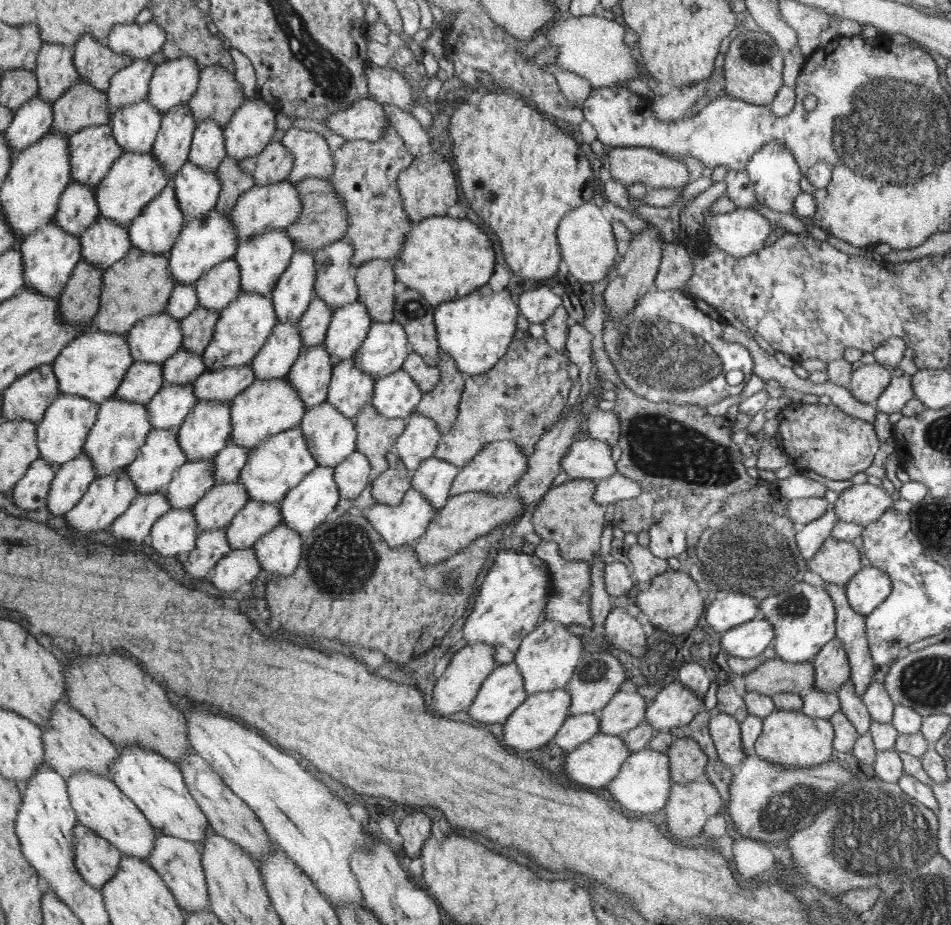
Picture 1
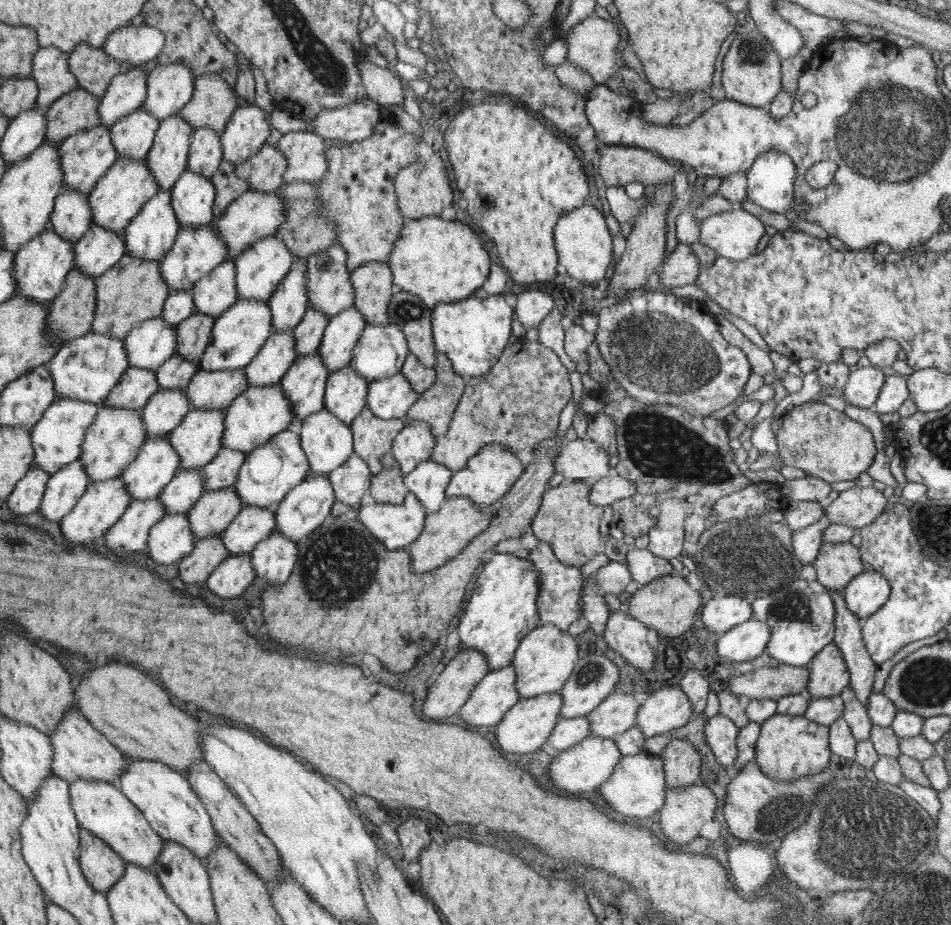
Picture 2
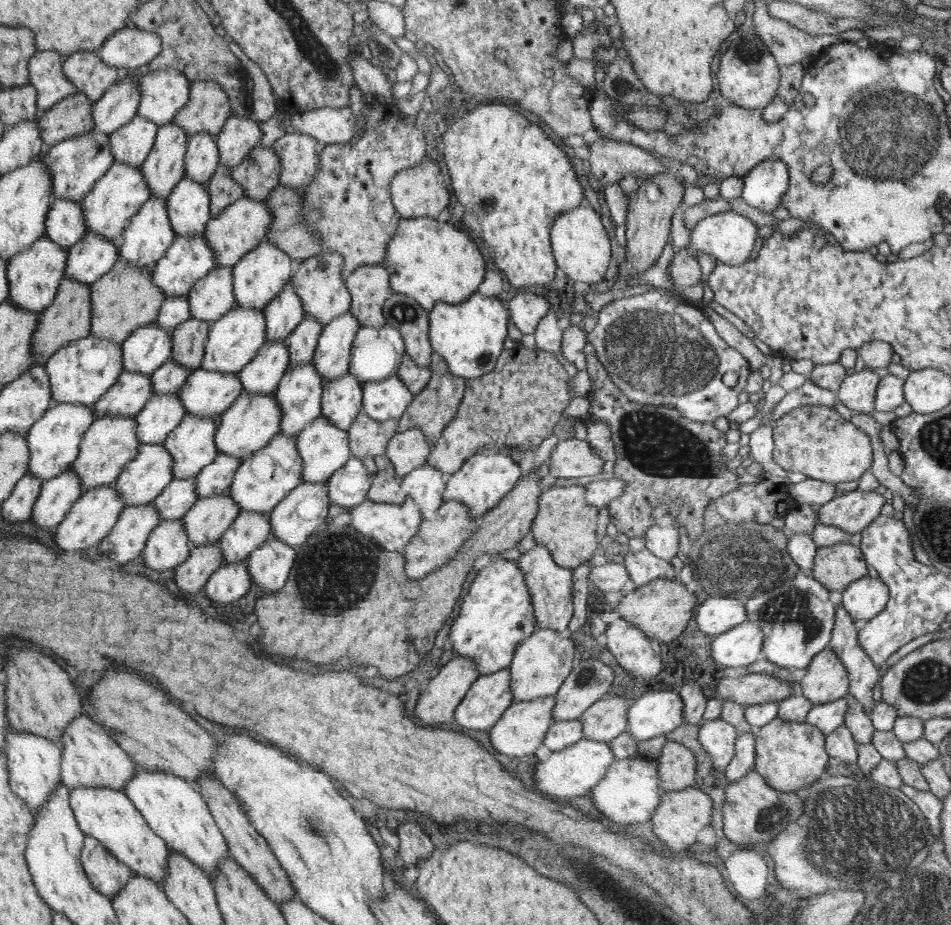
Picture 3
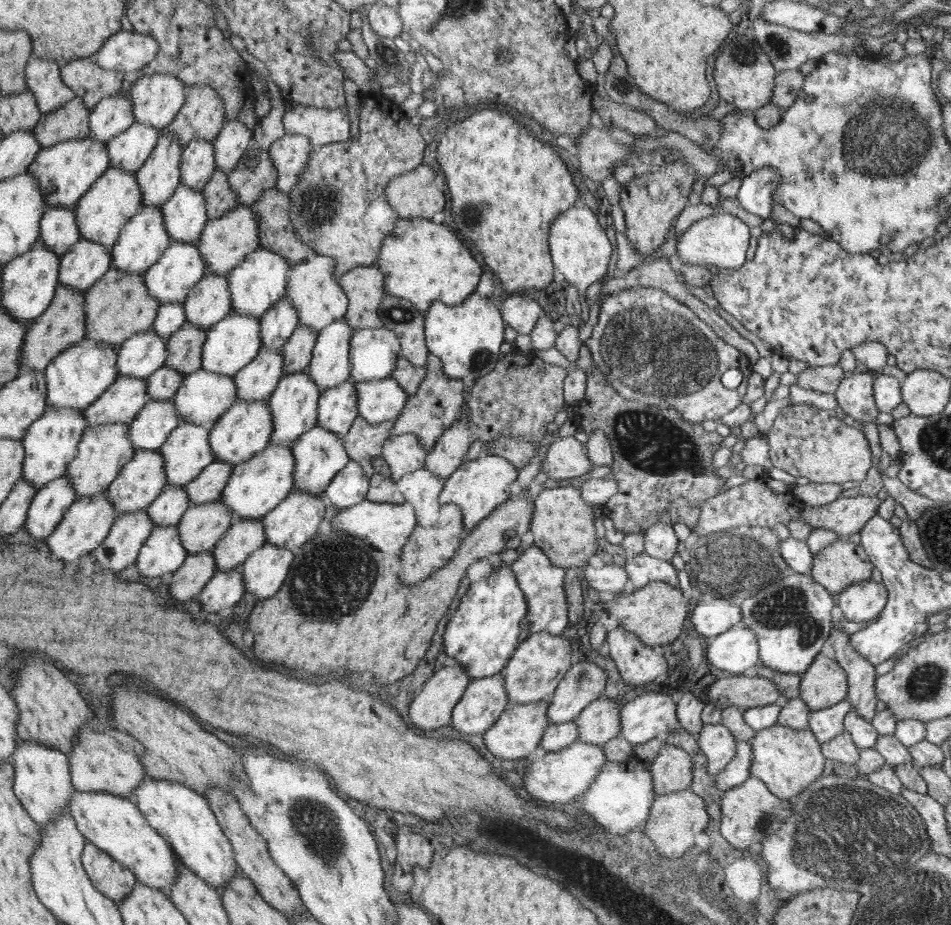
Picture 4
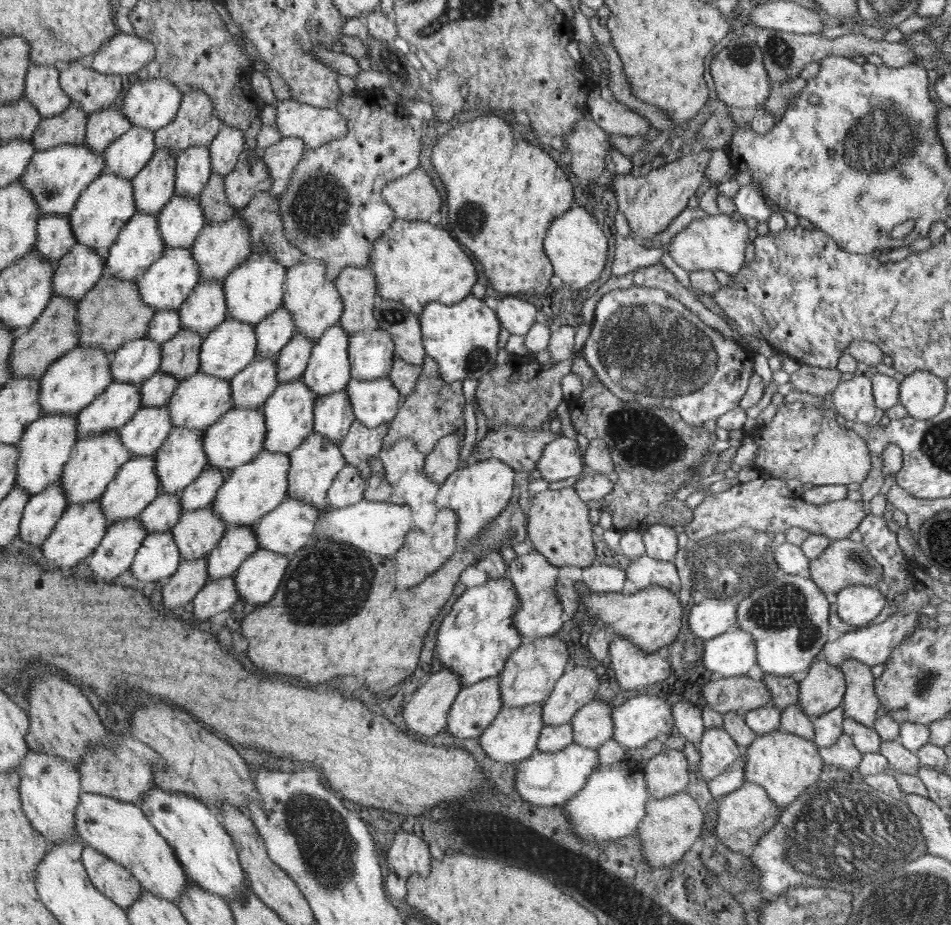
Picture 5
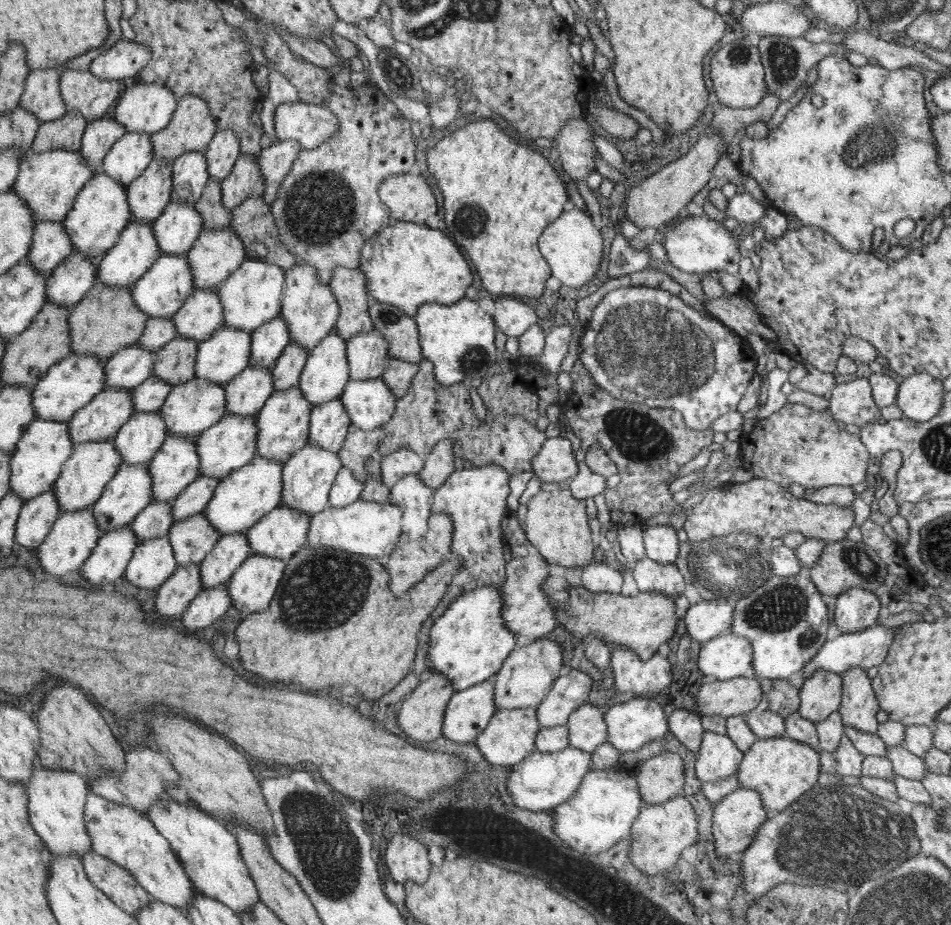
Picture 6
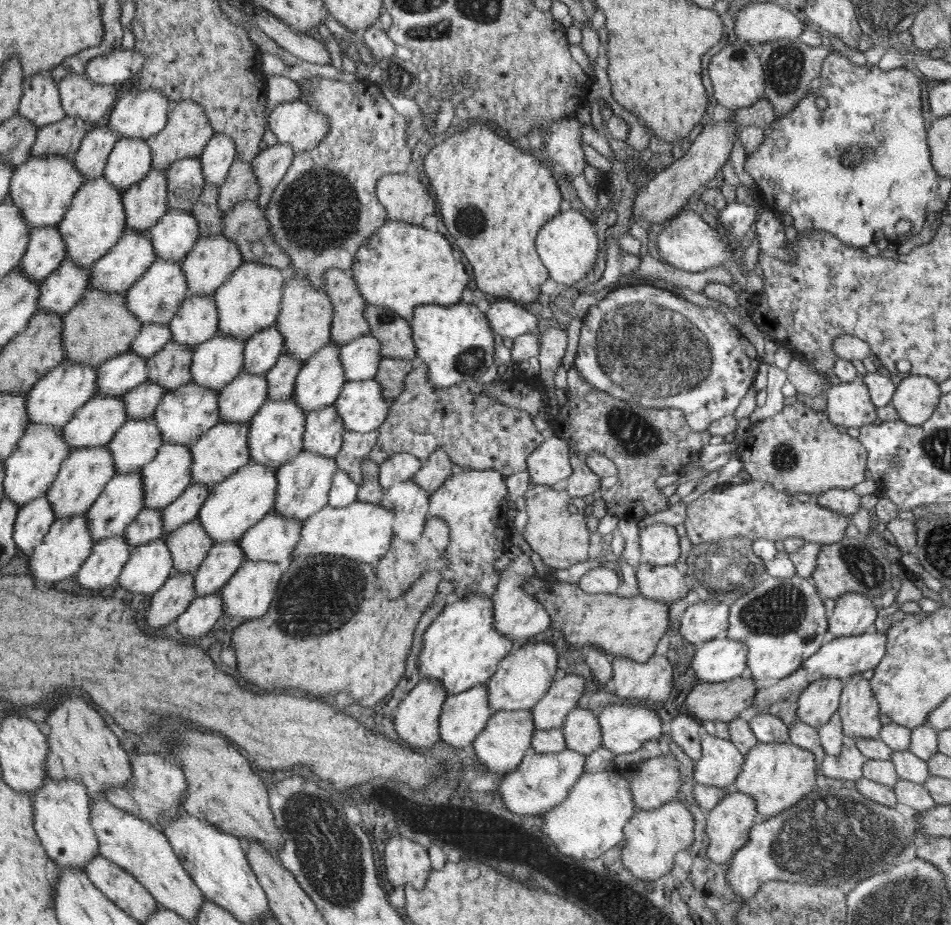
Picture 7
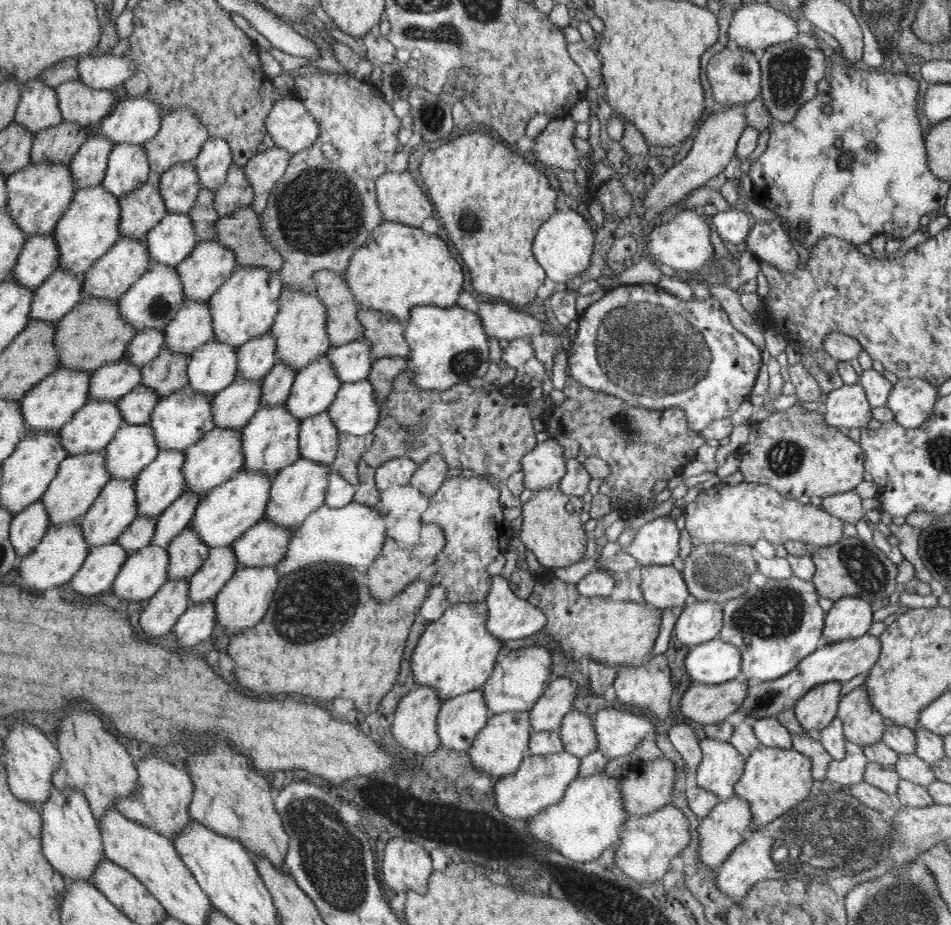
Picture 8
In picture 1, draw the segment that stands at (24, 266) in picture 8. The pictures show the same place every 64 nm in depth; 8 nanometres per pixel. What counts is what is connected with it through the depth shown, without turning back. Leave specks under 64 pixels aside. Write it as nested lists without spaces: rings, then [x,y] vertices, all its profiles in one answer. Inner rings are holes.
[[[72,181],[59,201],[56,221],[66,232],[80,236],[101,214],[96,187]]]

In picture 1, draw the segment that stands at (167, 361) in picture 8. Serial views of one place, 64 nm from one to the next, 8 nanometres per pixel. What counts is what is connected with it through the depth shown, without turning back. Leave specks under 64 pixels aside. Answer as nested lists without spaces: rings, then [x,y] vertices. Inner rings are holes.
[[[198,305],[186,318],[181,320],[182,348],[192,351],[192,354],[204,353],[213,340],[219,317],[218,311]]]

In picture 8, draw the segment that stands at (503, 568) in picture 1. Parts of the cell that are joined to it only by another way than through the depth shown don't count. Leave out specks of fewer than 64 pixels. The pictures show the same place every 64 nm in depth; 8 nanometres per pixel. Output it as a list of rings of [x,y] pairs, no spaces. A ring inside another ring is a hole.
[[[471,602],[462,604],[448,604],[444,609],[442,616],[426,628],[421,635],[418,646],[414,649],[411,658],[412,670],[414,671],[415,681],[418,685],[435,688],[438,691],[438,698],[448,700],[454,697],[460,697],[461,694],[470,693],[473,690],[480,689],[484,682],[488,681],[494,670],[496,656],[502,650],[502,641],[494,638],[490,634],[486,623],[489,620],[489,609],[486,602]]]

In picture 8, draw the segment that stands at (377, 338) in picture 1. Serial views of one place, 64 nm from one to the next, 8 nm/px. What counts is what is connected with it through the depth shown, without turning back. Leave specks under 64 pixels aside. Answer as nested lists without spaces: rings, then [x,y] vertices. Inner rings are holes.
[[[362,337],[344,346],[331,346],[326,352],[342,384],[364,381],[372,372],[375,360],[371,342]]]

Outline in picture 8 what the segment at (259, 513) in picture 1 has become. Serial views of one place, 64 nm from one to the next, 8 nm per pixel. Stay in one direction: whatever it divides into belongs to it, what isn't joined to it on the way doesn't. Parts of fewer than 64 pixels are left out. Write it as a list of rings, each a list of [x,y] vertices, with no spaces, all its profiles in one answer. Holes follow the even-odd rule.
[[[232,546],[209,549],[209,559],[189,578],[190,604],[212,601],[231,580],[238,566]]]

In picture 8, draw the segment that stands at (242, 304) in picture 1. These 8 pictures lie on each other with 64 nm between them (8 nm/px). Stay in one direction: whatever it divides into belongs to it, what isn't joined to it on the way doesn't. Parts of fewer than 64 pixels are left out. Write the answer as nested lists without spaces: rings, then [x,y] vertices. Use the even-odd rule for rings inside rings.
[[[216,339],[189,355],[189,384],[199,393],[214,397],[237,377],[240,359],[237,346],[232,346]]]

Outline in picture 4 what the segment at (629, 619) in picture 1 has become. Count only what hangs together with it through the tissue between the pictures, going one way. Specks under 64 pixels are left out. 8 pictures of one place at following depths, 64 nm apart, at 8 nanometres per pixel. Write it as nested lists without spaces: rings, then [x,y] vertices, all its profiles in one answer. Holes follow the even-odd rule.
[[[618,626],[608,632],[606,641],[608,652],[628,686],[652,682],[662,674],[666,676],[666,659],[642,643],[636,634]]]

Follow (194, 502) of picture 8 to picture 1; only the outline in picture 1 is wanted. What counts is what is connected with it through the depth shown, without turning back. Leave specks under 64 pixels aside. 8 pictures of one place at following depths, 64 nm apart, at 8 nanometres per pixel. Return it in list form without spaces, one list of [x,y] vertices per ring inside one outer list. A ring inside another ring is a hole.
[[[228,444],[213,459],[215,462],[215,485],[236,482],[247,461],[249,449],[237,444]]]

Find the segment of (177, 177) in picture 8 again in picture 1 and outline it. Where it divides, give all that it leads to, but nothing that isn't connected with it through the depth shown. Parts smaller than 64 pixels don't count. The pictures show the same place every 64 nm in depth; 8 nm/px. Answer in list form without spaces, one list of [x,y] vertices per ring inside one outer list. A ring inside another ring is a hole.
[[[214,119],[197,122],[189,162],[215,172],[227,156],[223,127]]]

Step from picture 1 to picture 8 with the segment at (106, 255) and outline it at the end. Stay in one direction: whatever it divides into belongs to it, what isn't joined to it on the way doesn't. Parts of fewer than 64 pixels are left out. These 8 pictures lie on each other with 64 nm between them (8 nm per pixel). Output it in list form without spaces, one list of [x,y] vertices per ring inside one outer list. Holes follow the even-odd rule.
[[[58,268],[33,294],[30,320],[57,323],[84,297],[83,277]]]

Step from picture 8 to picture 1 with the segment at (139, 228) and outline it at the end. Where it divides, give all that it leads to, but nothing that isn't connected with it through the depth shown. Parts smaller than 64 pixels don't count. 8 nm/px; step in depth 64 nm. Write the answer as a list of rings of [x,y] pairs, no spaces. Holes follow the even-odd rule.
[[[188,103],[170,109],[164,116],[161,132],[151,153],[170,180],[189,162],[196,123]]]

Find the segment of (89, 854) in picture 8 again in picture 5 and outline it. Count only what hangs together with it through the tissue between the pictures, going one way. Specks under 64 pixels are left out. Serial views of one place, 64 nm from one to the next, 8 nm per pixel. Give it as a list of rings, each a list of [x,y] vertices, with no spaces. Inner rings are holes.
[[[30,749],[21,766],[20,793],[25,814],[45,837],[54,843],[80,837],[77,832],[76,810],[84,792],[81,775],[70,761]]]

